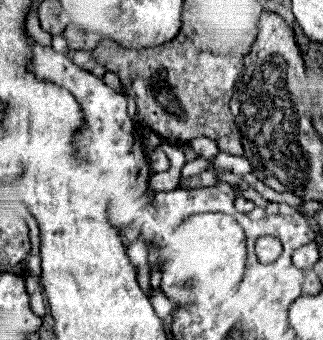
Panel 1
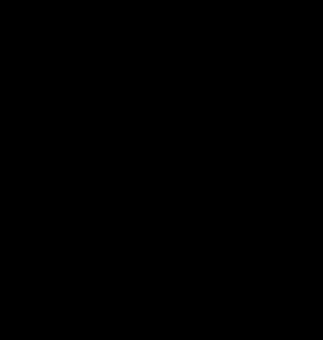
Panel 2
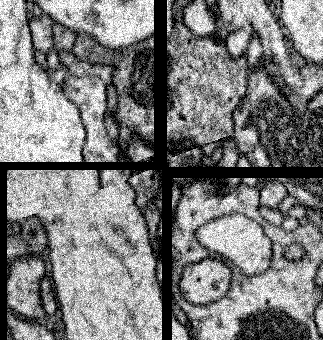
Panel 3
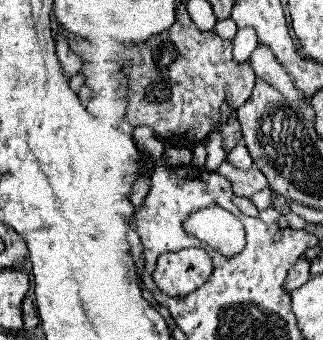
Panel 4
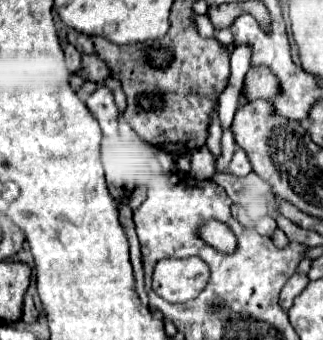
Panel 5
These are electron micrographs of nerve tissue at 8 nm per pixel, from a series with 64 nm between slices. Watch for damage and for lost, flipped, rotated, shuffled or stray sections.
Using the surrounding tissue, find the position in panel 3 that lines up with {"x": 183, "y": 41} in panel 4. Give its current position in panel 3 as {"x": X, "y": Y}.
{"x": 176, "y": 50}

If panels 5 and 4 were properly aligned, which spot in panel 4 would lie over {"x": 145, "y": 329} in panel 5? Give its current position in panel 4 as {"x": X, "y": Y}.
{"x": 144, "y": 321}

